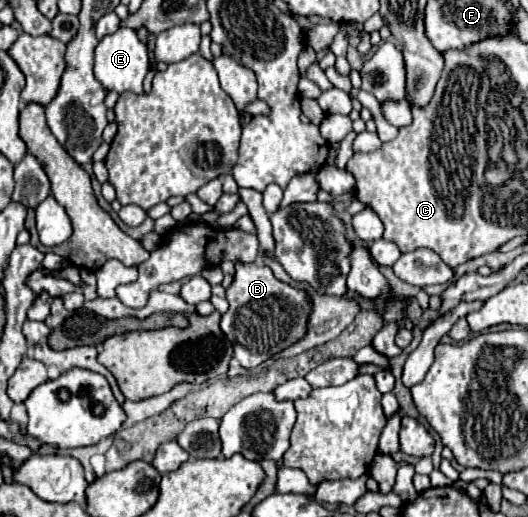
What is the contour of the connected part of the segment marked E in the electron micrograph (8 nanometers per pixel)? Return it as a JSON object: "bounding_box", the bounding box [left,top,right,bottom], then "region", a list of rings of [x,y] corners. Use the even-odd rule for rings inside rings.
{"bounding_box":[94,28,148,94],"region":[[[118,28],[118,32],[104,36],[96,46],[96,58],[94,58],[94,74],[100,80],[100,84],[106,90],[114,92],[134,92],[140,94],[144,88],[144,76],[148,72],[148,52],[146,44],[138,38],[138,32],[132,28]]]}

